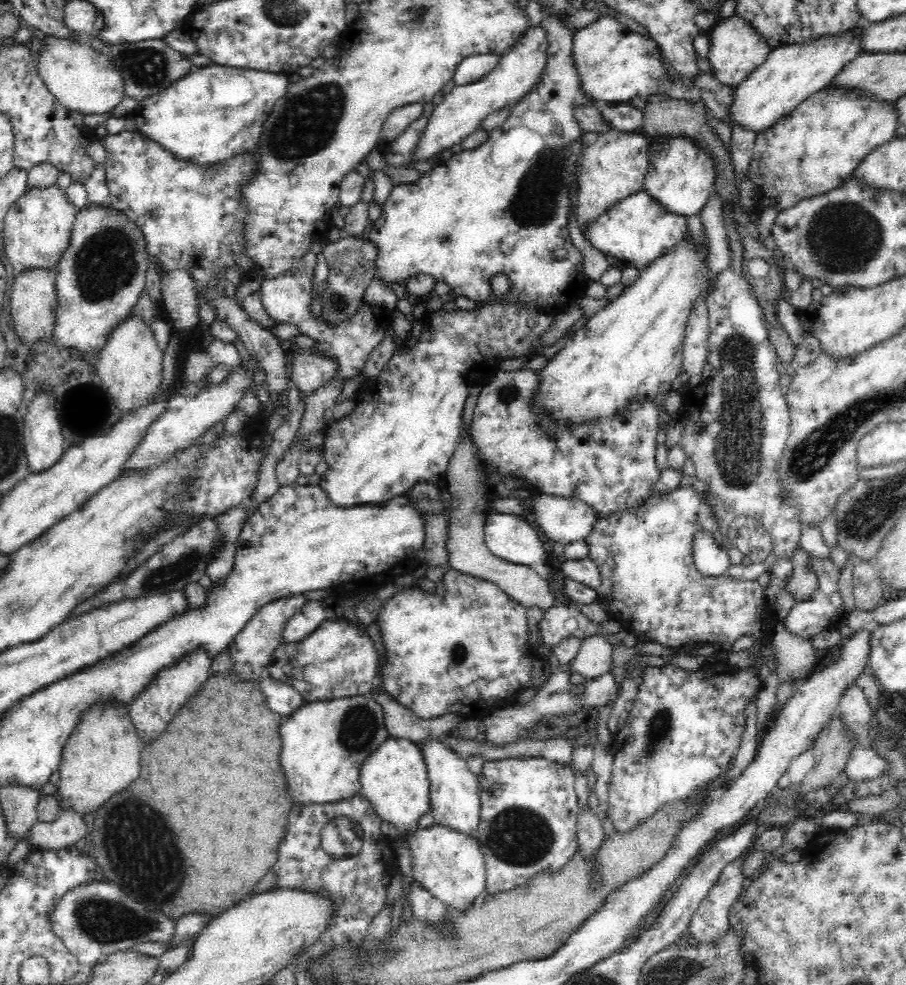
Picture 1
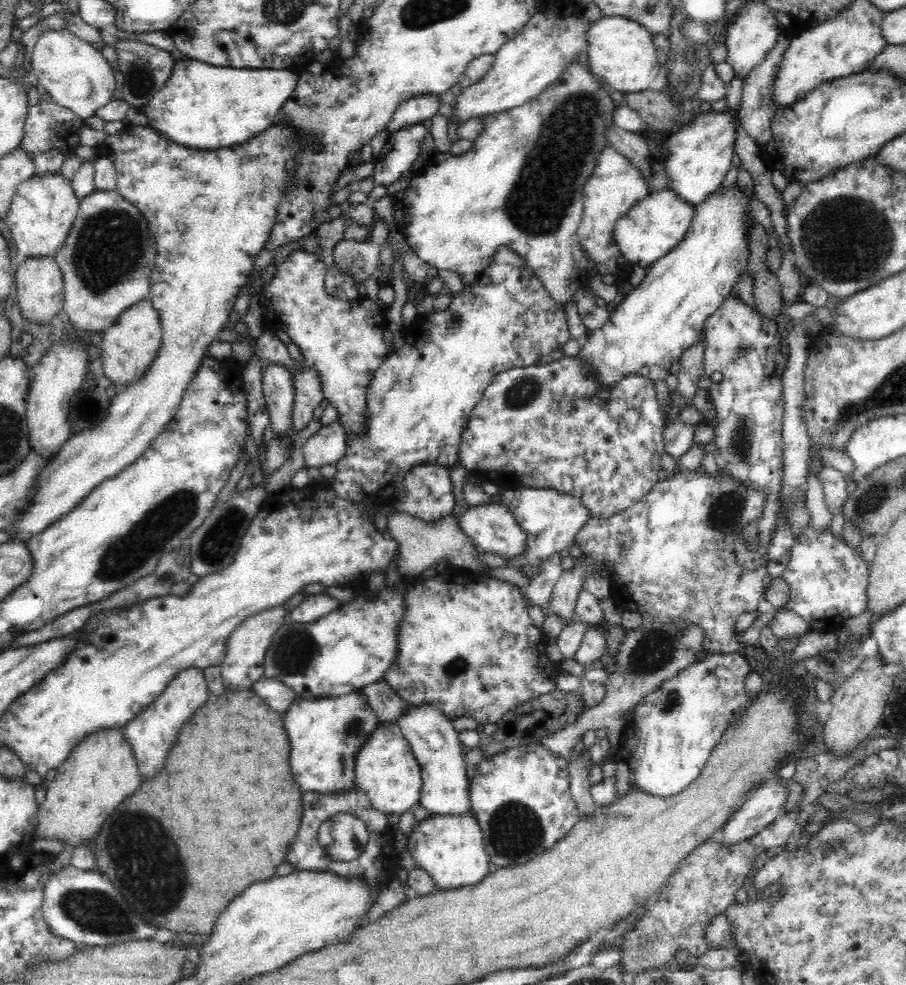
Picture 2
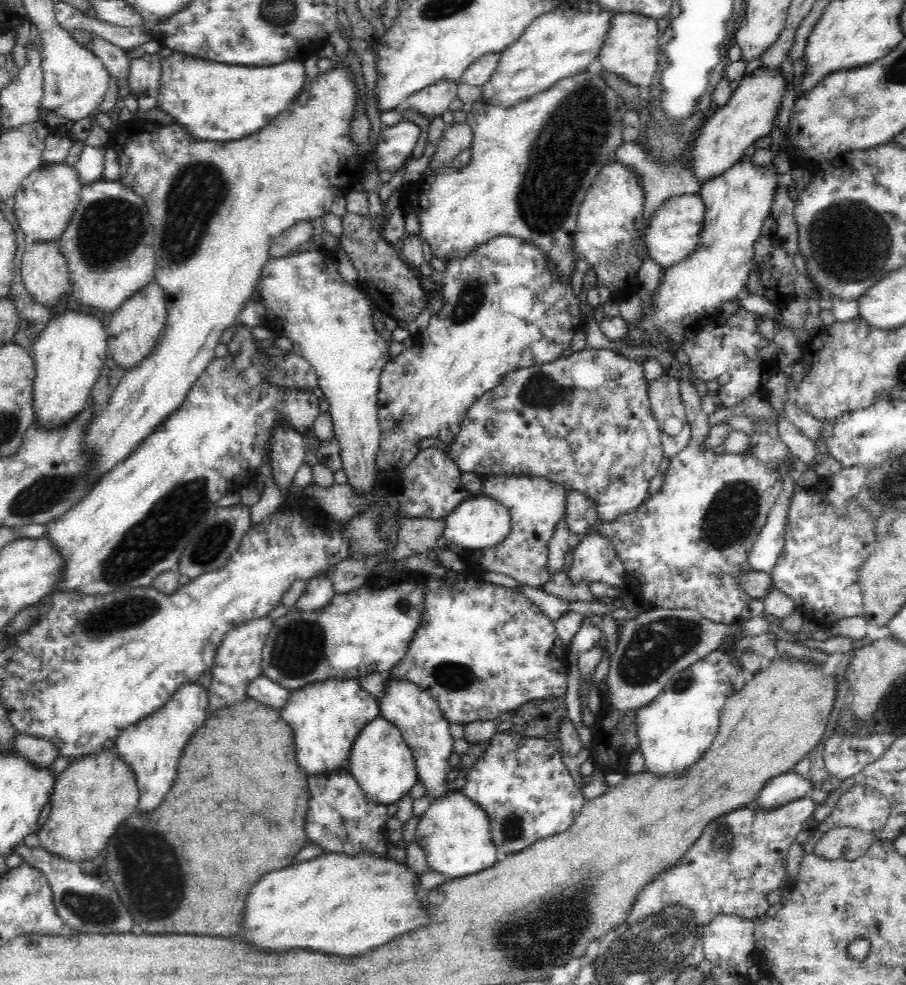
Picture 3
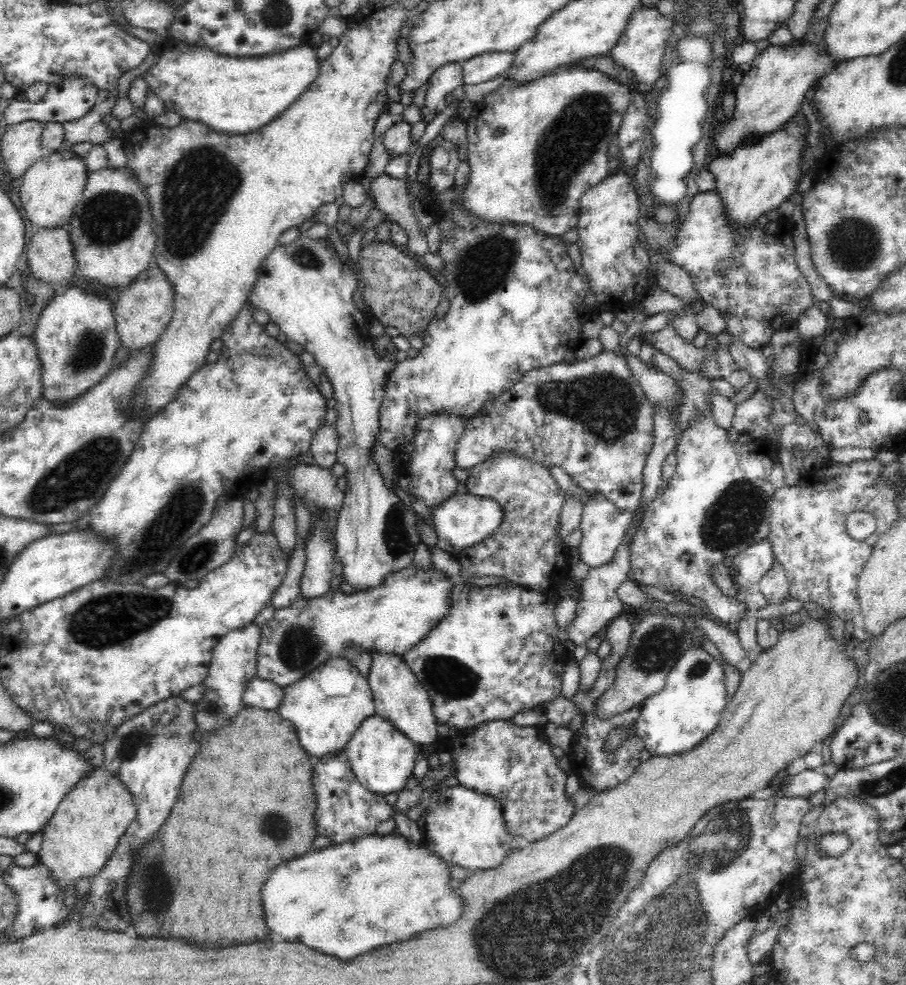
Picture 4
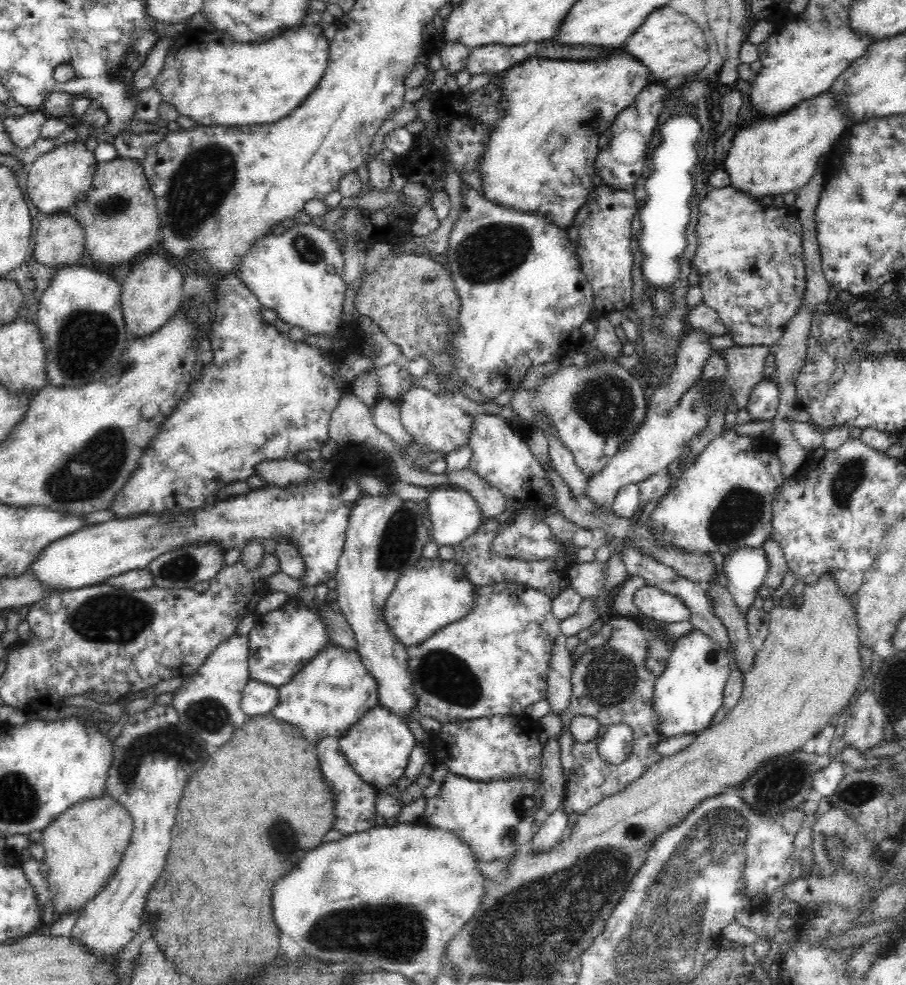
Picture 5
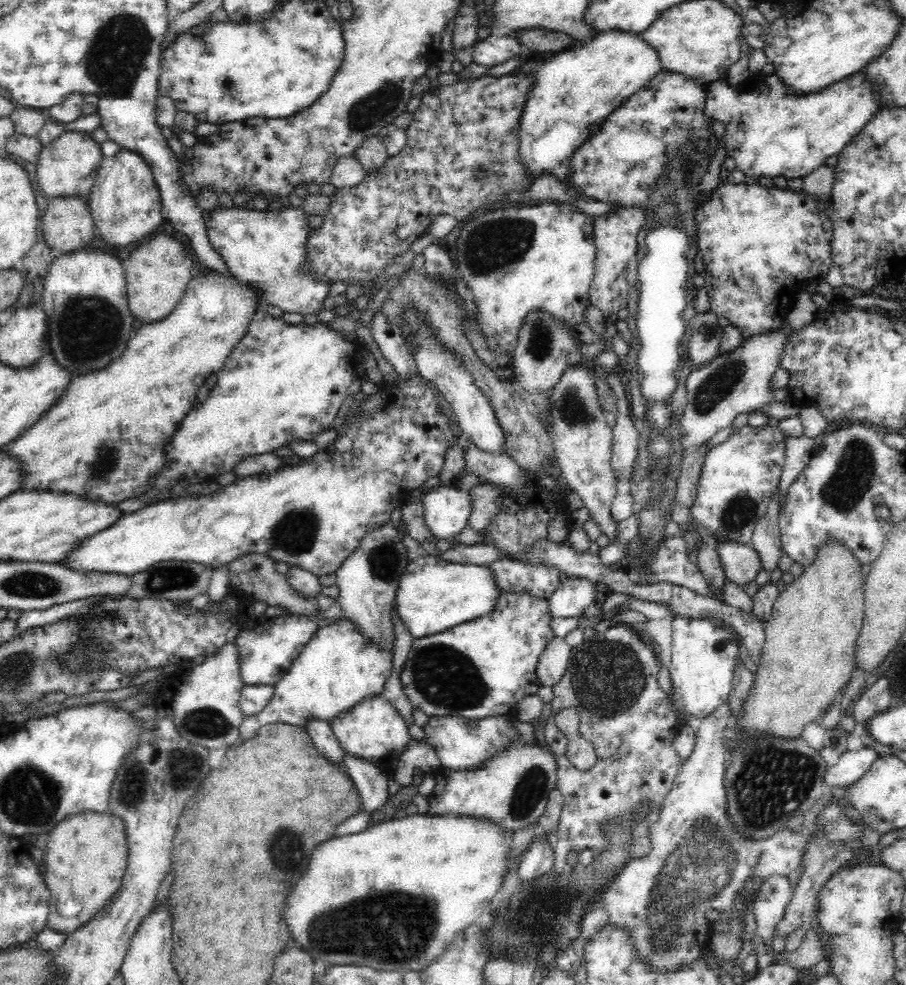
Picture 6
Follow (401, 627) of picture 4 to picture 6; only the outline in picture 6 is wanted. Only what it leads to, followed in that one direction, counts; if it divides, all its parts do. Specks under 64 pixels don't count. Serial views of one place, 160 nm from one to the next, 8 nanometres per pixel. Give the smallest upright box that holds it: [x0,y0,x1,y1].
[234,554,500,685]

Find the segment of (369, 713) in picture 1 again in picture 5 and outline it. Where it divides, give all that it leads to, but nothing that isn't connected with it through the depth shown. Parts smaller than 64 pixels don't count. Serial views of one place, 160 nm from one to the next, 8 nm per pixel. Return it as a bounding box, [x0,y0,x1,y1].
[270,643,379,746]

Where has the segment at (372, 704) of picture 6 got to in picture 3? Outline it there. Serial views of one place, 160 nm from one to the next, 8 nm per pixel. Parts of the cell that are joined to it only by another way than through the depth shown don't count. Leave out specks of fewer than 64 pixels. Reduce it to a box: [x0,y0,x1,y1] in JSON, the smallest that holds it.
[348,717,418,804]

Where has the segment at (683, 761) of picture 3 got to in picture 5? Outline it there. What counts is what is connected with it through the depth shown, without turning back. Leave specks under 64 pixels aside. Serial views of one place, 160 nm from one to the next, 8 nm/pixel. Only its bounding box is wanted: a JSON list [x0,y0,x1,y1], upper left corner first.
[598,626,731,765]

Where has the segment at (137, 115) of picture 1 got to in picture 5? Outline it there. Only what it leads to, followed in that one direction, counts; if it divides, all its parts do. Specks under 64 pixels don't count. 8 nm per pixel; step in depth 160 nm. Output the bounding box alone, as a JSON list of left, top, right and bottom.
[153,12,330,127]

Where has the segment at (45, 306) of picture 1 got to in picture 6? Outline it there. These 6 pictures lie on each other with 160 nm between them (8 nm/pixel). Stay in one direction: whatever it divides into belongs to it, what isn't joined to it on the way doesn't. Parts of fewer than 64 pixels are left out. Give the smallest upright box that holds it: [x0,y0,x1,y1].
[42,197,94,257]

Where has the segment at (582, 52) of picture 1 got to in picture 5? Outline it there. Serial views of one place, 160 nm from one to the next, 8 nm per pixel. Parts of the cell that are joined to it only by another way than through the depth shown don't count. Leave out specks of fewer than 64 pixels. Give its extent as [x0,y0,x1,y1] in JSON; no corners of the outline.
[622,5,710,84]

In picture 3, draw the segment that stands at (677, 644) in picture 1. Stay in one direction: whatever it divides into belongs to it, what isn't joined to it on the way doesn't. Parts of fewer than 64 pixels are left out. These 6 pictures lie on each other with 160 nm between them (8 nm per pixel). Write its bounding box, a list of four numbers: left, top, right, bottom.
[565,378,784,625]

